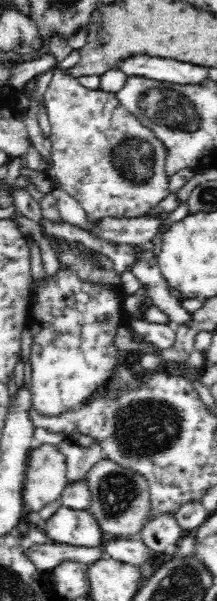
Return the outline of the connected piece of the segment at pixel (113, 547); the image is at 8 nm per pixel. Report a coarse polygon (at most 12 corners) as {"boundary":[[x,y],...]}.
{"boundary":[[115,537],[106,557],[134,566],[157,560],[141,539]]}

